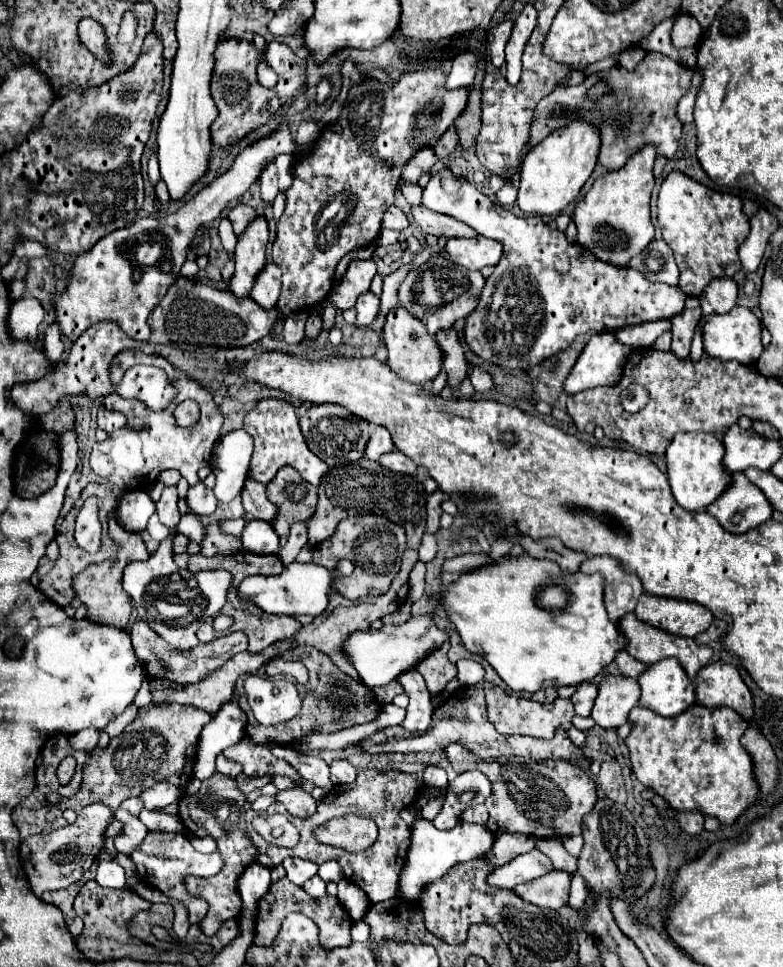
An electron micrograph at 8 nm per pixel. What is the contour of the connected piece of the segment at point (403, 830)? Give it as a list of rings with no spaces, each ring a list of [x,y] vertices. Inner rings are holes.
[[[365,769],[361,773],[357,773],[357,781],[351,783],[351,785],[337,785],[329,791],[329,795],[325,795],[319,805],[317,805],[317,813],[307,817],[307,819],[299,819],[299,817],[293,817],[289,813],[287,819],[297,827],[297,831],[301,833],[301,841],[293,847],[293,849],[287,849],[287,847],[275,847],[271,843],[267,843],[255,829],[250,829],[249,823],[254,817],[255,812],[251,810],[246,812],[246,825],[248,828],[249,837],[251,841],[257,845],[259,849],[259,855],[257,855],[257,861],[265,867],[275,867],[279,865],[283,859],[287,857],[301,857],[301,859],[309,859],[317,865],[333,859],[341,865],[341,871],[345,875],[345,879],[349,879],[351,883],[355,883],[357,887],[361,887],[369,901],[371,903],[381,903],[381,901],[389,901],[391,897],[395,897],[397,893],[397,883],[399,883],[399,875],[401,875],[401,869],[405,865],[405,857],[407,857],[407,849],[409,849],[409,841],[411,841],[411,829],[409,825],[401,819],[401,811],[405,809],[405,805],[413,805],[421,795],[421,785],[417,781],[417,775],[411,773],[411,779],[409,779],[409,773],[383,773],[383,771],[375,771],[375,769]],[[345,813],[353,813],[353,815],[361,815],[361,817],[369,817],[377,823],[377,829],[379,829],[379,837],[377,841],[361,851],[361,853],[347,853],[343,849],[337,849],[337,847],[329,847],[329,845],[321,845],[315,841],[313,837],[313,829],[319,827],[321,823],[333,819],[333,817],[341,817]]]

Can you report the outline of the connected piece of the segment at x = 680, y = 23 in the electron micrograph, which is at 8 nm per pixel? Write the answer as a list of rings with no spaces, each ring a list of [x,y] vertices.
[[[679,13],[671,31],[671,43],[677,49],[695,47],[699,43],[699,37],[701,37],[701,27],[697,25],[697,19],[687,13]]]

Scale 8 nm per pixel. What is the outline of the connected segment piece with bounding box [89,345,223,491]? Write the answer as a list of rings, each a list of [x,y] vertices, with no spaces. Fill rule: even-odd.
[[[137,347],[131,351],[123,351],[119,355],[115,355],[113,359],[113,367],[111,367],[111,381],[117,383],[121,381],[125,369],[133,367],[135,363],[151,363],[155,367],[165,369],[171,377],[169,381],[175,383],[175,387],[179,389],[179,399],[195,399],[201,407],[201,419],[199,423],[191,425],[191,427],[179,427],[175,425],[175,417],[173,417],[173,407],[169,407],[167,411],[161,413],[149,413],[145,411],[141,405],[137,407],[137,401],[125,401],[125,399],[117,399],[117,397],[107,397],[105,399],[105,409],[115,409],[121,411],[125,415],[125,405],[133,405],[133,409],[129,409],[127,417],[127,425],[119,431],[109,433],[109,439],[103,443],[95,443],[93,451],[91,451],[91,469],[99,475],[105,477],[107,481],[111,481],[115,487],[129,491],[129,489],[147,489],[155,483],[155,479],[159,477],[161,471],[167,469],[177,469],[181,473],[181,477],[187,479],[189,485],[195,485],[199,481],[197,471],[205,465],[209,465],[211,461],[211,451],[215,441],[219,439],[219,431],[223,425],[223,415],[219,411],[219,407],[213,401],[213,395],[203,389],[197,381],[191,381],[183,371],[175,369],[167,359],[163,359],[161,355],[157,355],[157,351],[151,351],[151,347]]]

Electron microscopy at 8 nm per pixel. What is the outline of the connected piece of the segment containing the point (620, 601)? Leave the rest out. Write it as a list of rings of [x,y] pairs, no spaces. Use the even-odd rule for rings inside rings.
[[[593,557],[593,559],[587,559],[579,571],[587,575],[601,573],[605,577],[605,607],[611,621],[619,623],[623,615],[635,609],[637,599],[643,593],[643,585],[635,573],[625,571],[619,559]]]

